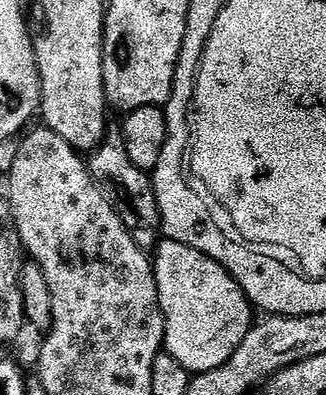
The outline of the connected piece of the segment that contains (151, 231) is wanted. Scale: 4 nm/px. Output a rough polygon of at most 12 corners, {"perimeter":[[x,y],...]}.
{"perimeter":[[120,127],[88,157],[89,173],[121,196],[115,207],[140,248],[158,243],[153,181],[131,162]]}

